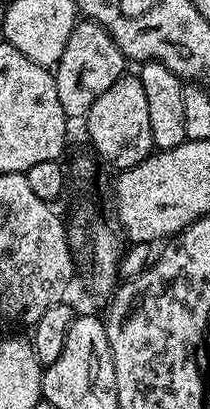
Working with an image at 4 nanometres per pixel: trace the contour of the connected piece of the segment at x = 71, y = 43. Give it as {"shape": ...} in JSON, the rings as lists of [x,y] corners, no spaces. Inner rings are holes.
{"shape":[[[82,18],[75,25],[75,29],[71,29],[67,49],[63,49],[63,57],[59,57],[53,71],[55,89],[59,93],[59,105],[63,105],[66,119],[84,120],[91,105],[95,105],[95,101],[126,74],[125,66],[127,66],[125,55],[119,49],[119,45],[115,45],[108,29],[94,23],[92,19]]]}

